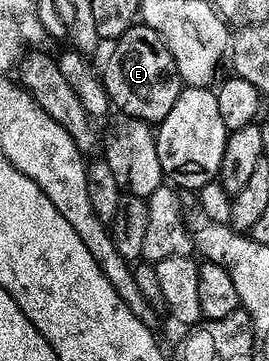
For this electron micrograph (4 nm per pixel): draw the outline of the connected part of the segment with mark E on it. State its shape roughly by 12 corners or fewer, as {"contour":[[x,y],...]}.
{"contour":[[160,33],[113,44],[102,84],[121,114],[157,125],[184,86]]}

